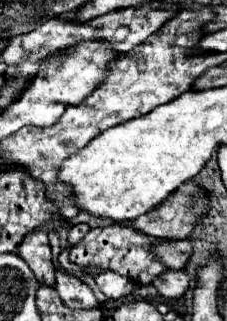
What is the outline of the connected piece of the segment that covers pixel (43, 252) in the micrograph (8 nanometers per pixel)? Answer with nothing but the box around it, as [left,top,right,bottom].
[17,230,55,286]

